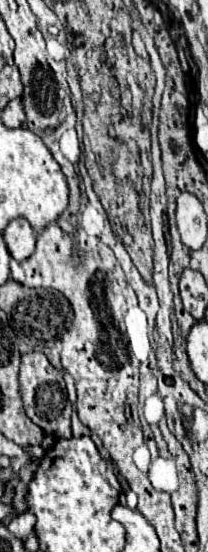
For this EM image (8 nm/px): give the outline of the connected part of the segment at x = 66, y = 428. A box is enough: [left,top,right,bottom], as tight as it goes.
[18,352,72,438]

